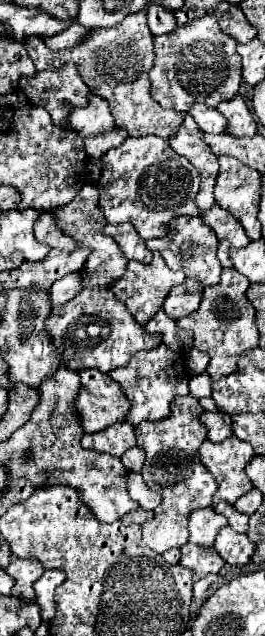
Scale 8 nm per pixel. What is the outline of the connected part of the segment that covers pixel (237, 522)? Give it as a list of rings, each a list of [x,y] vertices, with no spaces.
[[[219,502],[219,504],[215,506],[215,512],[223,514],[223,516],[229,520],[229,524],[233,526],[233,530],[237,530],[237,532],[247,532],[247,530],[249,530],[249,516],[237,512],[231,504]]]

